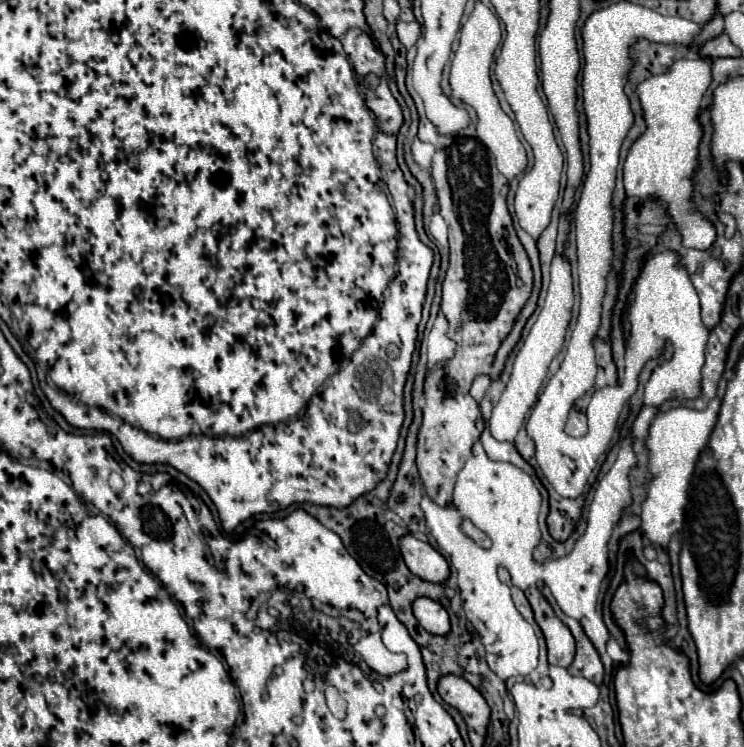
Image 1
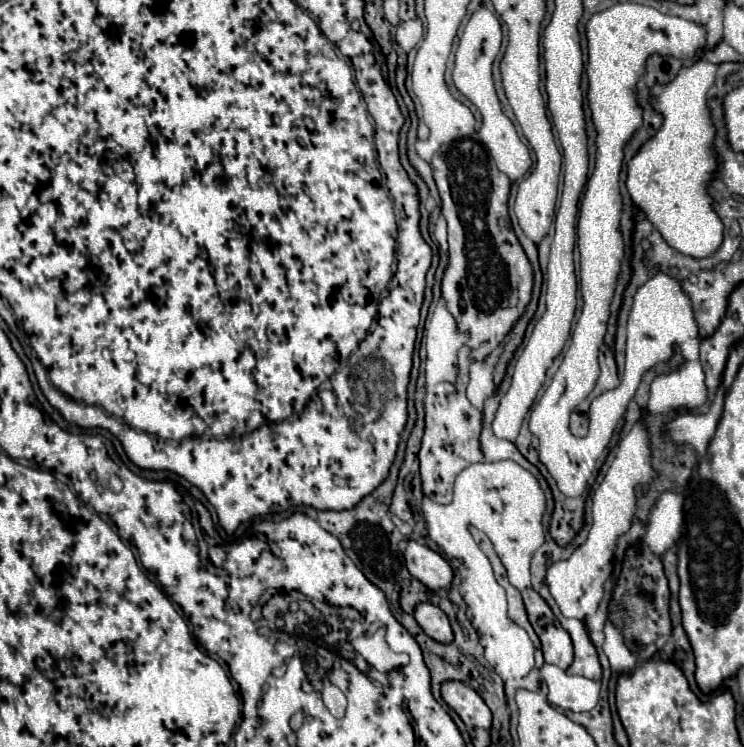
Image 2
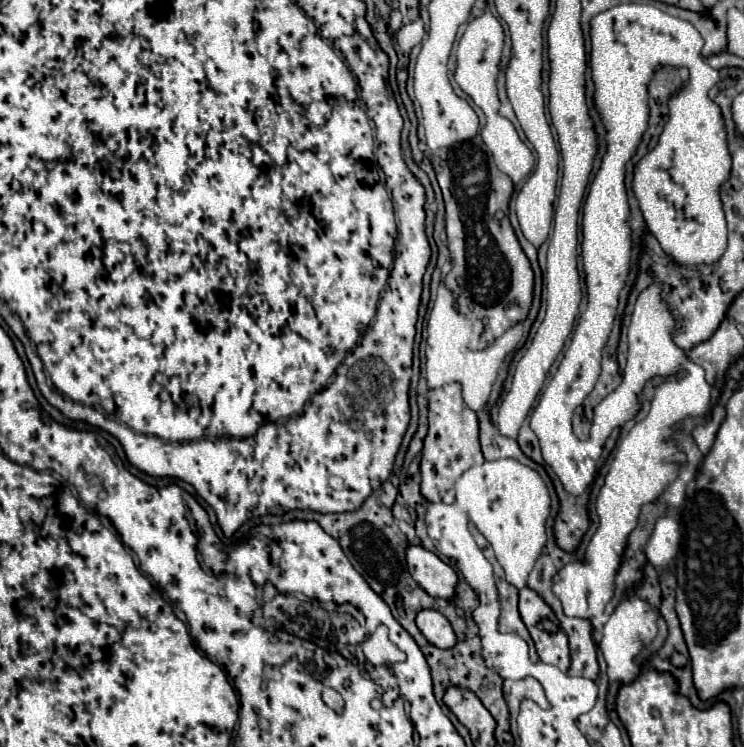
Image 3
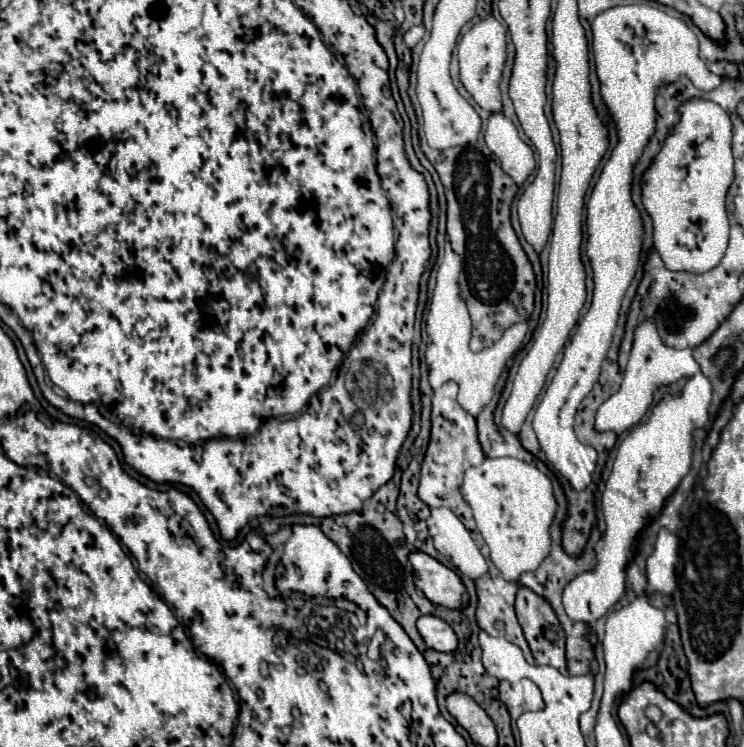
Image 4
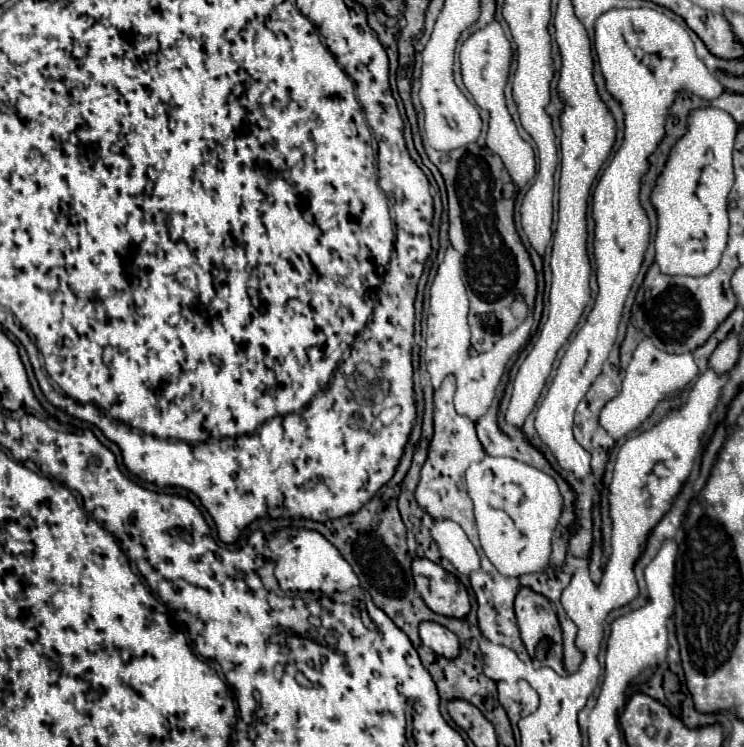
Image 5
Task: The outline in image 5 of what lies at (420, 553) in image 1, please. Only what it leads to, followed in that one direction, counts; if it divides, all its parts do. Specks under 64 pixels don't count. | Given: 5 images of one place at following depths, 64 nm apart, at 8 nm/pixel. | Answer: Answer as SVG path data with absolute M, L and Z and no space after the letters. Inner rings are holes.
M426 558L414 560L412 572L414 572L416 590L420 592L424 604L432 612L458 620L468 616L470 612L468 594L454 574L446 572L442 566Z

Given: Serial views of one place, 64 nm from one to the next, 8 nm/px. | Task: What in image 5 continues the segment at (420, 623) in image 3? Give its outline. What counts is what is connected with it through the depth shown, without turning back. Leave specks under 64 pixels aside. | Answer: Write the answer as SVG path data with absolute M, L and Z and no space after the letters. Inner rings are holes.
M432 622L420 624L420 640L434 654L444 656L448 660L452 660L460 654L460 642L458 642L456 634L440 624L432 624Z

